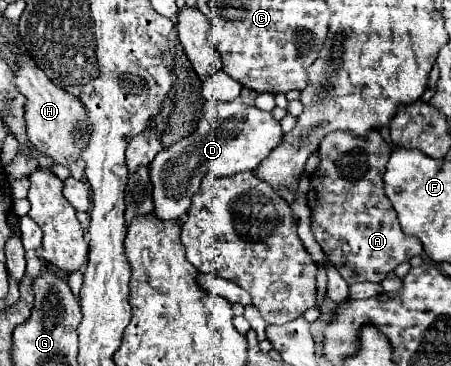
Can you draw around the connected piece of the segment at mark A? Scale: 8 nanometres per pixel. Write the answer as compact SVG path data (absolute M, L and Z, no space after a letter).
M374 129L360 139L346 131L334 131L322 139L318 151L320 167L312 173L308 191L312 233L344 281L348 285L362 281L380 283L400 263L422 255L422 243L402 233L384 193L382 177L392 147L382 139L380 131Z

